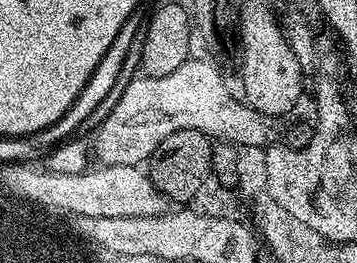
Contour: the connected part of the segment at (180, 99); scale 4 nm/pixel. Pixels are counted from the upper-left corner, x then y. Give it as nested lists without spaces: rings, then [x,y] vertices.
[[[197,56],[189,57],[182,64],[182,68],[172,68],[170,76],[157,73],[153,78],[137,76],[133,78],[126,92],[122,92],[122,100],[114,104],[114,112],[103,115],[100,126],[94,131],[94,158],[100,166],[134,166],[147,163],[153,152],[170,136],[179,130],[193,130],[202,132],[213,140],[225,138],[228,142],[236,142],[244,134],[244,142],[248,146],[265,147],[273,141],[273,123],[264,115],[249,108],[239,97],[232,95],[230,87],[224,83],[220,70],[212,62],[203,62]]]

